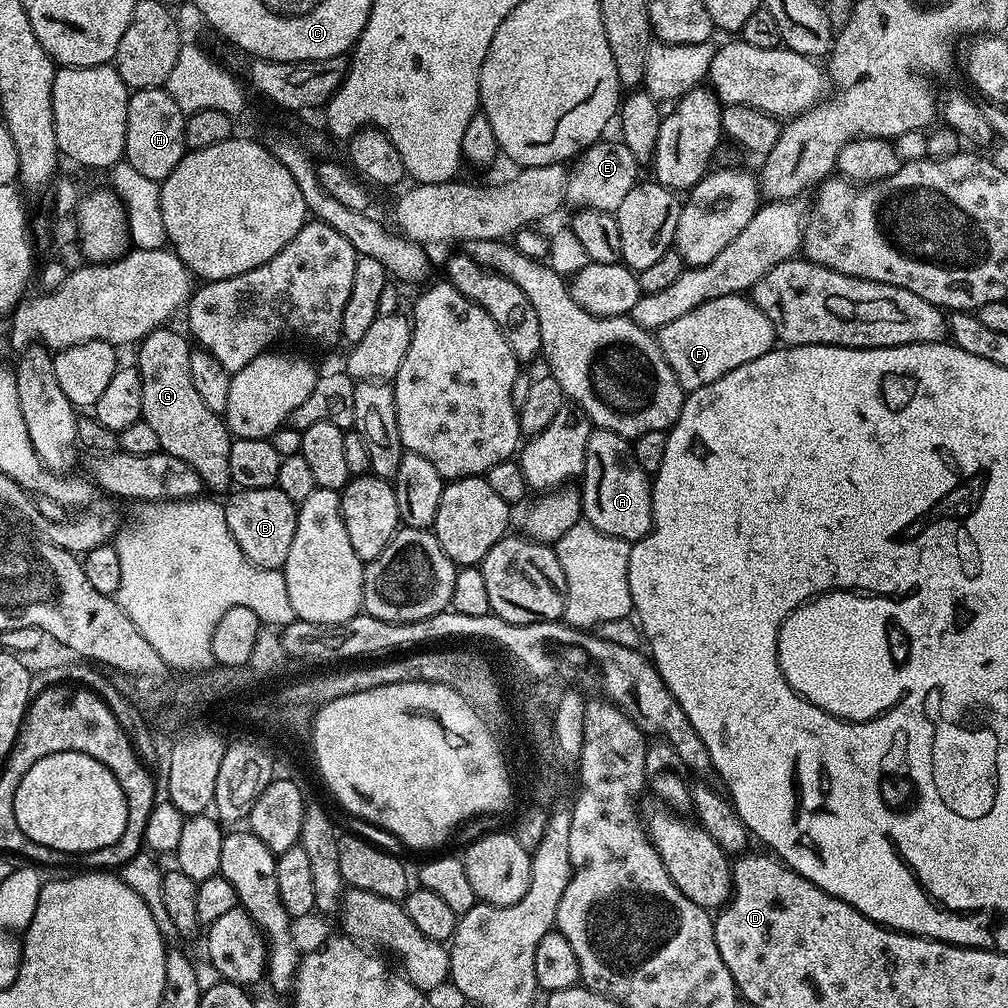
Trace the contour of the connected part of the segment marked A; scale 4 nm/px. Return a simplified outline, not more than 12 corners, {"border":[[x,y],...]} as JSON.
{"border":[[593,427],[583,519],[635,542],[652,531],[649,473],[629,437]]}

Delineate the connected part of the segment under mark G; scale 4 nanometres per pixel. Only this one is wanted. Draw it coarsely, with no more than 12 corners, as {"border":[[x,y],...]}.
{"border":[[172,326],[139,341],[142,418],[161,452],[227,493],[233,437]]}

